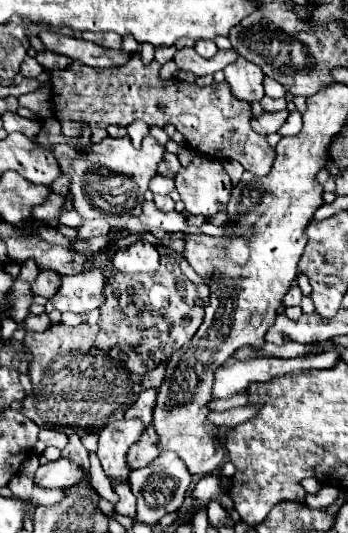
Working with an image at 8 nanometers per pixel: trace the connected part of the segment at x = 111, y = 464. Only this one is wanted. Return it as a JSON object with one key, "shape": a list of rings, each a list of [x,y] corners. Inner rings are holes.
{"shape":[[[123,418],[111,422],[111,426],[103,426],[103,430],[99,432],[97,456],[107,476],[127,480],[129,468],[125,462],[125,454],[135,442],[139,442],[143,430],[145,424],[139,418]]]}

